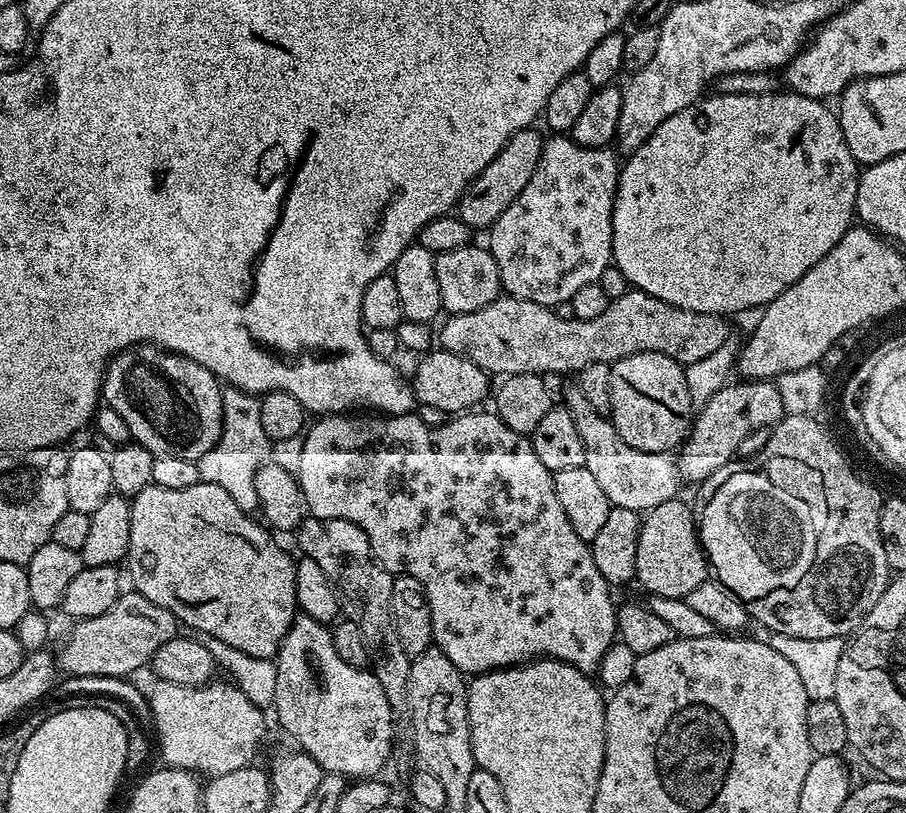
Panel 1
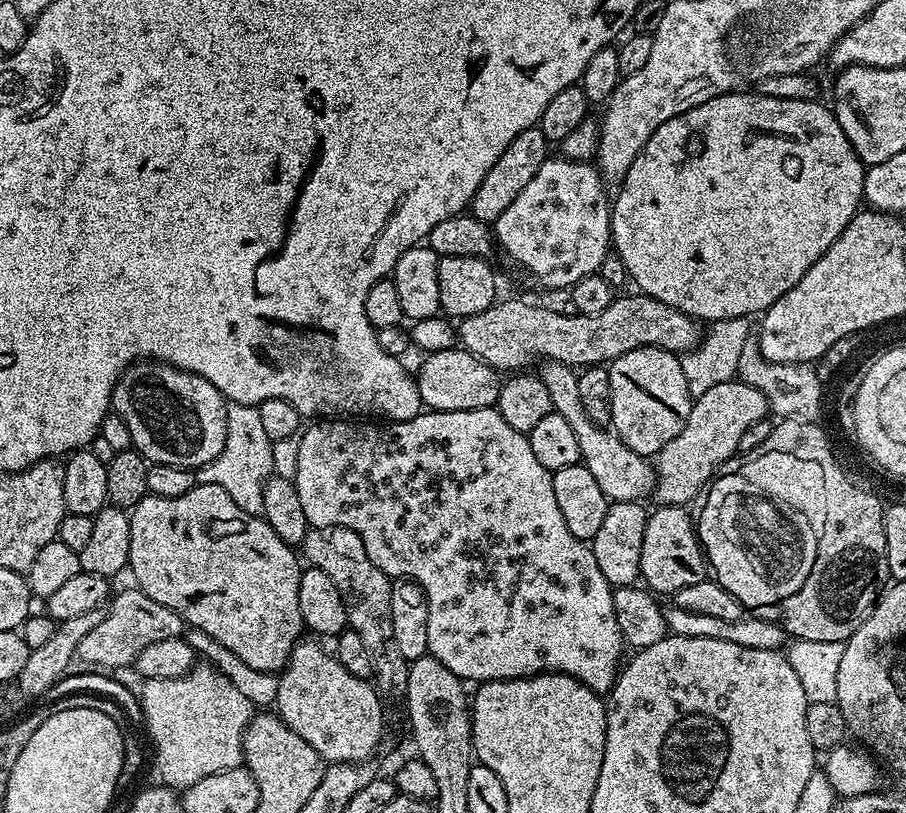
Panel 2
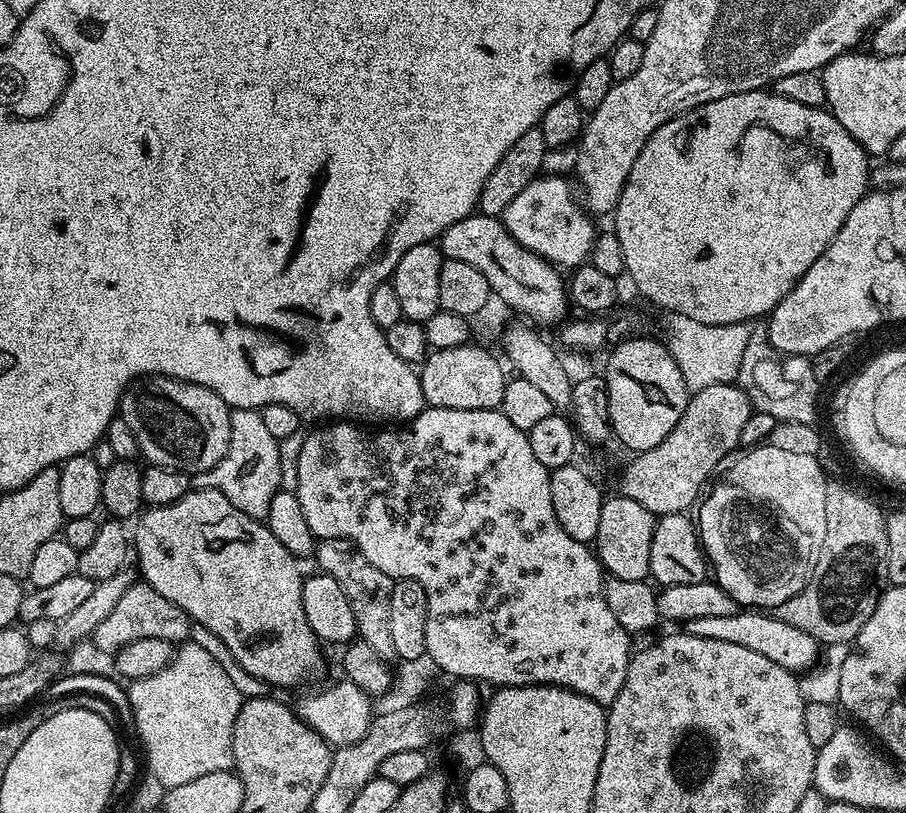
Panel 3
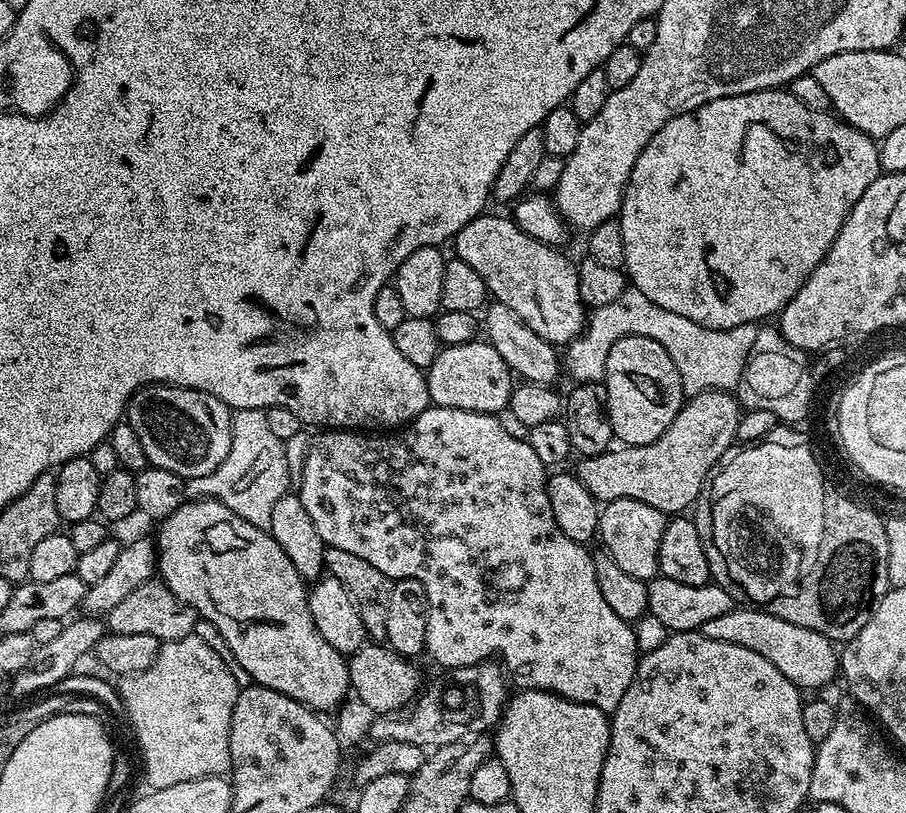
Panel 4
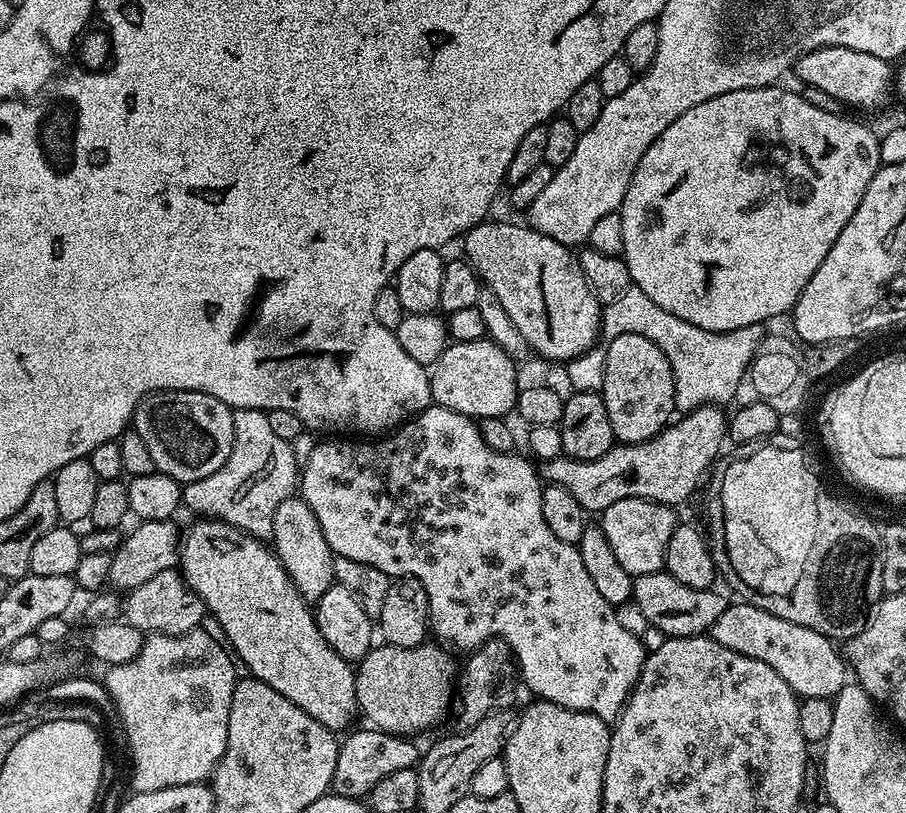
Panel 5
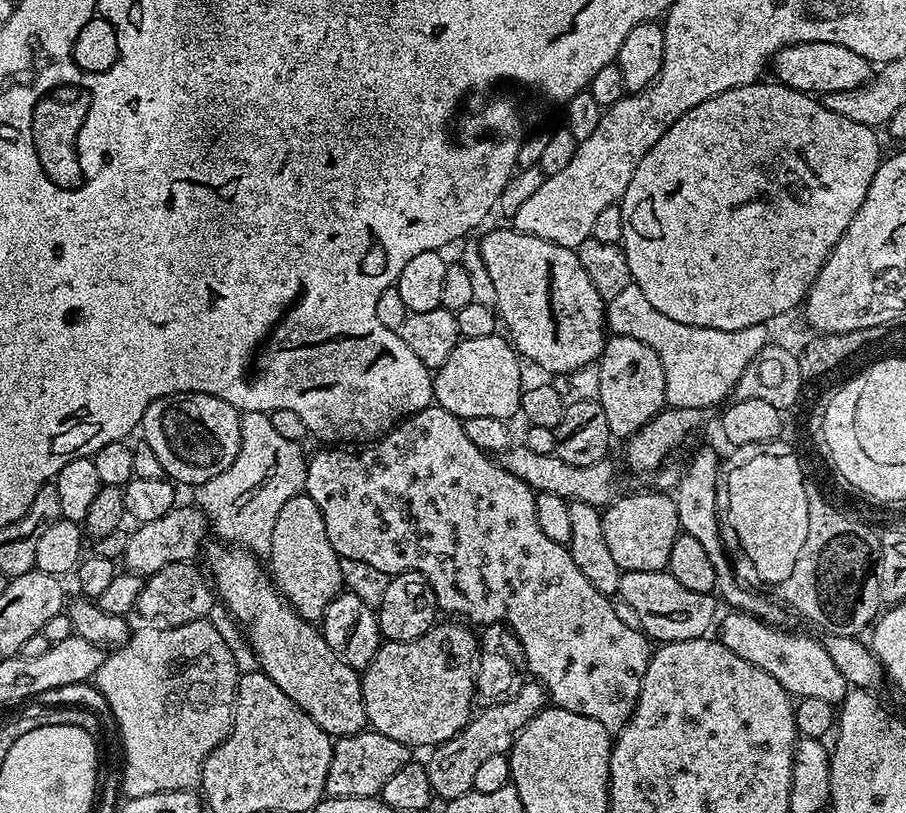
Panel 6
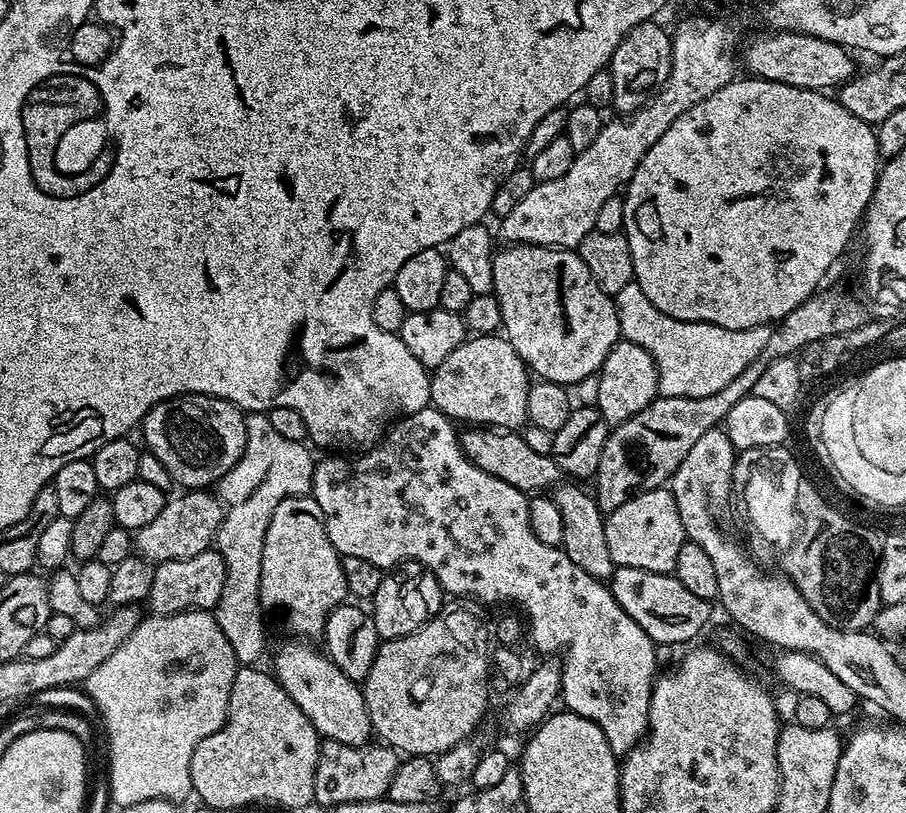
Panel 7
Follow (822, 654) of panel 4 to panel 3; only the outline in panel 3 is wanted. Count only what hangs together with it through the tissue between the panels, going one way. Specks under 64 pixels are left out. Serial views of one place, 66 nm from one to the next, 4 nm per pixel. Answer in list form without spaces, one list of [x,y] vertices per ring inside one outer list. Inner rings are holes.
[[[737,610],[734,614],[726,614],[715,618],[694,618],[687,621],[686,630],[702,638],[714,638],[717,642],[735,642],[738,646],[746,646],[746,650],[754,650],[758,654],[766,654],[770,662],[778,662],[793,674],[803,674],[809,667],[819,661],[822,645],[806,630],[798,630],[790,626],[790,622],[782,622],[764,610]]]

